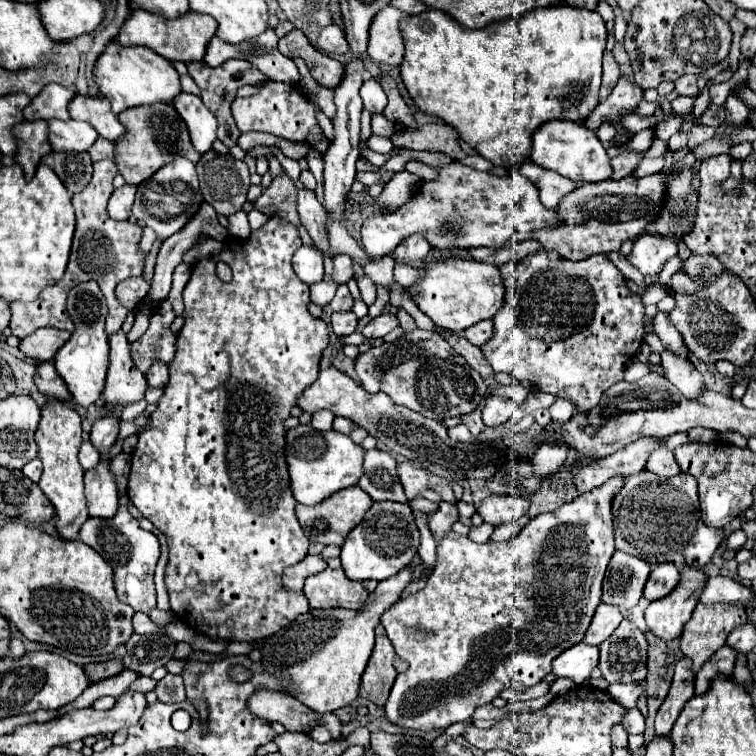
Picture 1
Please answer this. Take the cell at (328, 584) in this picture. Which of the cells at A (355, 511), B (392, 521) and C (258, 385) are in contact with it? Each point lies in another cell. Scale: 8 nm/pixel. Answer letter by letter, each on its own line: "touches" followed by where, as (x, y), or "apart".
A: apart
B: touches (347, 576)
C: touches (306, 599)

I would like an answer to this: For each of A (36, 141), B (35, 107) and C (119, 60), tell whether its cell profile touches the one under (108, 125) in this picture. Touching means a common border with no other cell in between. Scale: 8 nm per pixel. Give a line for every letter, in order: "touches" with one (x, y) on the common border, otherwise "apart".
A: apart
B: touches (68, 104)
C: touches (109, 104)

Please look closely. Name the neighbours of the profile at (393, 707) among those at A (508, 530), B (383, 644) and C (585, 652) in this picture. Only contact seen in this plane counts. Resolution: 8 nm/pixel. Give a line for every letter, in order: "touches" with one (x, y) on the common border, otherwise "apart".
A: touches (505, 540)
B: touches (390, 689)
C: touches (561, 653)

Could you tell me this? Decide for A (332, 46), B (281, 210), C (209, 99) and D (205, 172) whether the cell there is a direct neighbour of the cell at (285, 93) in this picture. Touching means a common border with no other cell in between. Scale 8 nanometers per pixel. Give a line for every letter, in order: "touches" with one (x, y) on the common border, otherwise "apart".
A: apart
B: apart
C: touches (233, 116)
D: apart

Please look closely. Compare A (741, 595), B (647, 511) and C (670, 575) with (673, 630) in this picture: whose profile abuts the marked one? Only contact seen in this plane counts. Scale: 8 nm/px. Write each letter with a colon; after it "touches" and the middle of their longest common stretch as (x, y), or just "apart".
A: touches (701, 590)
B: touches (690, 566)
C: touches (671, 591)

